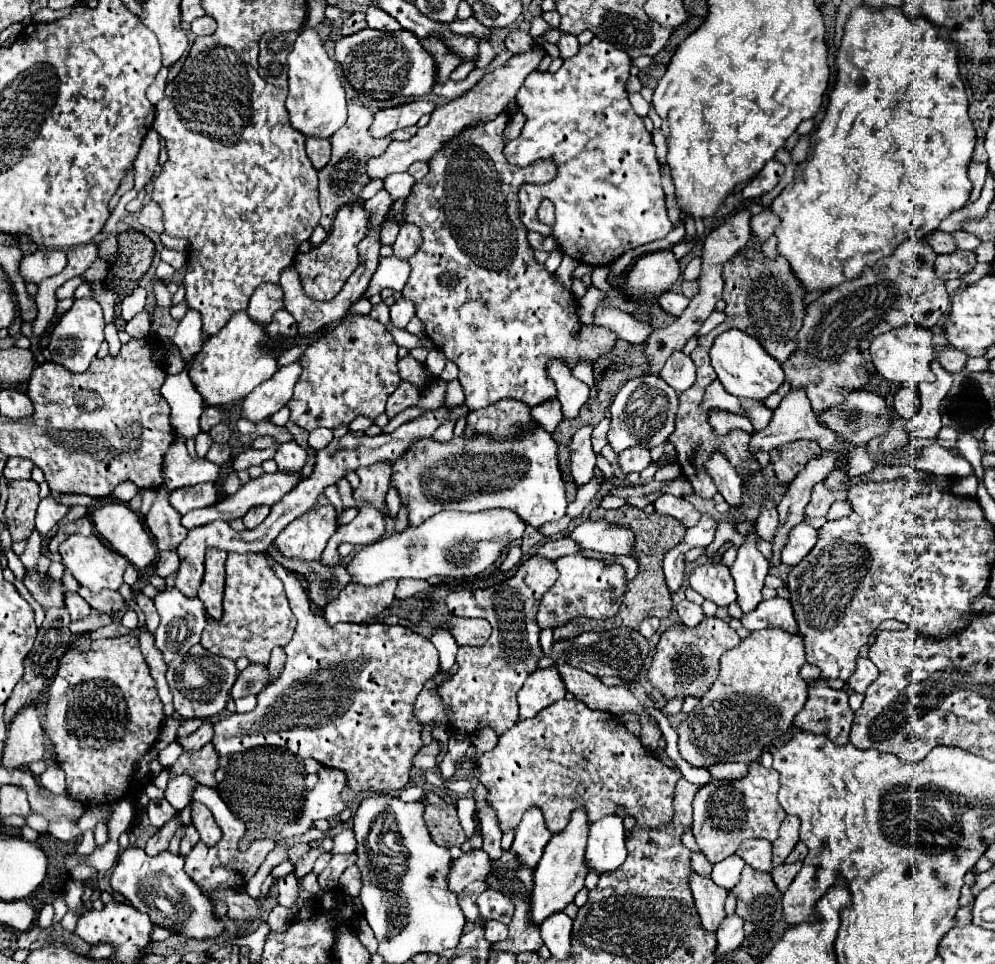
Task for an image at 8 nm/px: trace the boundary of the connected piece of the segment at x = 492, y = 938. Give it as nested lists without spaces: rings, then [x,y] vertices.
[[[486,921],[484,923],[484,935],[486,935],[486,941],[490,941],[490,943],[504,941],[508,937],[508,927],[498,923],[498,921]]]

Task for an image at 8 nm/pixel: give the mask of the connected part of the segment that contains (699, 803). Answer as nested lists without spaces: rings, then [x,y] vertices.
[[[752,763],[750,771],[744,779],[738,781],[712,781],[694,797],[694,827],[692,833],[708,857],[708,861],[718,863],[732,855],[738,845],[746,839],[768,839],[774,841],[778,837],[778,827],[786,813],[782,811],[776,795],[780,783],[778,773],[774,769],[764,769],[760,763]]]

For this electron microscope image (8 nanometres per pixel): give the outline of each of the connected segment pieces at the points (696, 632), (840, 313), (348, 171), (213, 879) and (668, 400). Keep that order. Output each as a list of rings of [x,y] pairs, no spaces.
[[[704,617],[702,623],[694,629],[684,625],[676,625],[666,631],[656,645],[656,653],[648,671],[648,679],[654,687],[662,689],[666,699],[674,699],[676,695],[684,697],[702,697],[712,683],[718,679],[718,661],[720,655],[740,643],[738,633],[722,619]]]
[[[910,239],[894,249],[894,255],[882,259],[882,263],[876,263],[870,267],[870,271],[864,271],[858,279],[852,279],[850,283],[842,283],[842,287],[834,287],[834,291],[826,291],[820,295],[814,303],[808,305],[804,325],[798,333],[798,351],[782,363],[782,369],[786,373],[786,379],[792,383],[792,389],[804,387],[808,399],[812,401],[812,409],[816,415],[822,411],[842,403],[842,399],[850,391],[862,389],[862,385],[870,379],[870,375],[876,371],[868,353],[868,347],[876,335],[882,335],[886,331],[908,327],[920,323],[924,319],[924,327],[932,329],[938,325],[942,315],[950,309],[950,295],[946,291],[946,285],[942,279],[934,273],[934,259],[938,255],[932,251],[928,243],[922,239]]]
[[[348,103],[348,121],[344,123],[344,127],[340,127],[332,137],[330,137],[330,145],[332,145],[332,159],[330,163],[318,173],[320,179],[320,209],[322,209],[322,219],[320,225],[330,231],[332,223],[334,223],[334,215],[338,211],[338,207],[346,205],[346,203],[354,203],[358,201],[358,193],[362,191],[362,187],[368,183],[368,177],[364,175],[364,163],[368,157],[378,157],[386,151],[386,147],[392,143],[390,137],[386,139],[374,139],[368,129],[372,125],[372,113],[356,103]]]
[[[198,785],[192,799],[198,799],[200,803],[204,803],[218,827],[222,829],[222,839],[218,845],[214,847],[206,847],[202,841],[184,857],[184,871],[190,875],[190,879],[202,887],[206,893],[216,893],[216,891],[224,891],[224,889],[244,889],[246,883],[256,875],[258,867],[262,865],[262,861],[266,859],[266,855],[274,849],[274,839],[260,839],[248,845],[248,849],[242,853],[238,849],[238,839],[244,835],[244,823],[226,807],[226,803],[220,799],[218,791],[212,787],[202,787]]]
[[[642,375],[630,379],[614,397],[610,405],[610,429],[606,433],[608,445],[620,455],[624,449],[642,445],[652,449],[668,441],[676,429],[676,411],[678,411],[678,393],[674,393],[668,383],[654,375]]]

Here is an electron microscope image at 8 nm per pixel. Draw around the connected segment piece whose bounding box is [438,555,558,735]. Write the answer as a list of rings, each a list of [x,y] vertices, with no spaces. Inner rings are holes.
[[[532,555],[516,569],[510,579],[496,583],[494,587],[476,591],[452,591],[448,595],[446,605],[450,613],[462,617],[480,617],[492,625],[492,635],[488,637],[484,647],[460,647],[456,655],[456,675],[450,681],[442,683],[438,689],[442,699],[452,707],[450,727],[464,729],[466,733],[492,727],[498,735],[502,735],[516,723],[516,693],[524,685],[526,677],[536,671],[536,663],[542,657],[536,611],[542,595],[556,583],[556,579],[558,569],[554,561],[542,555]]]

